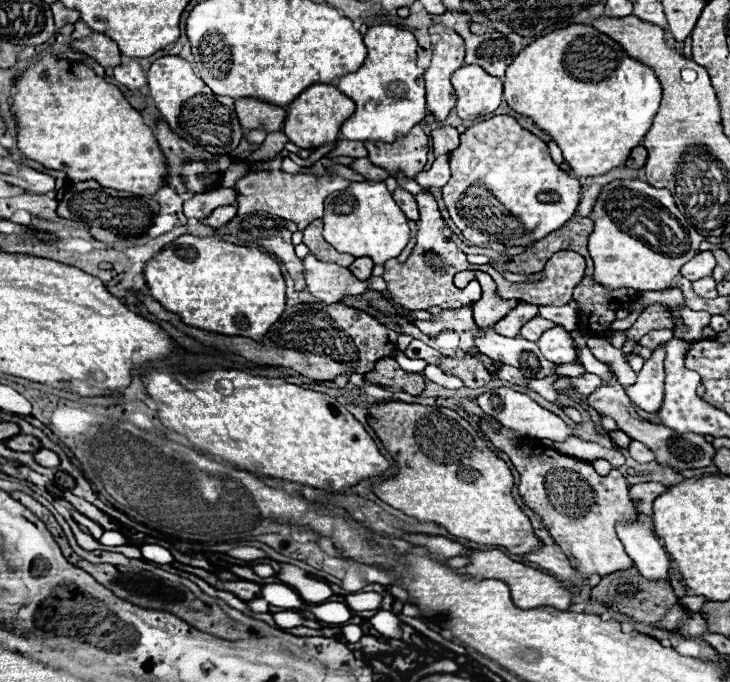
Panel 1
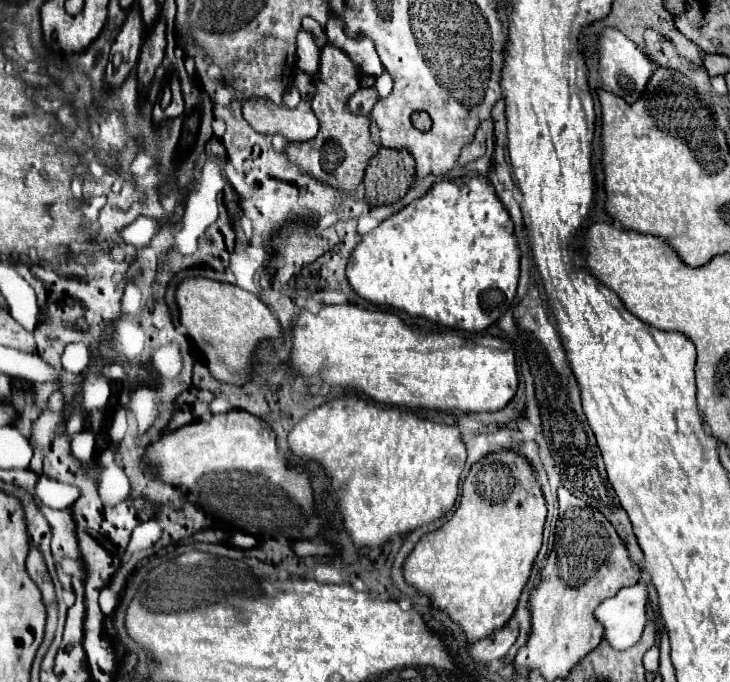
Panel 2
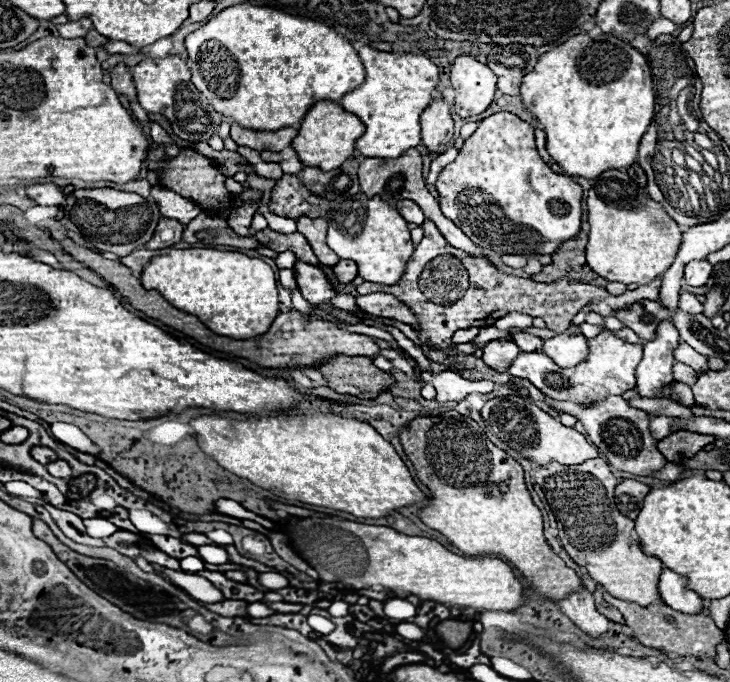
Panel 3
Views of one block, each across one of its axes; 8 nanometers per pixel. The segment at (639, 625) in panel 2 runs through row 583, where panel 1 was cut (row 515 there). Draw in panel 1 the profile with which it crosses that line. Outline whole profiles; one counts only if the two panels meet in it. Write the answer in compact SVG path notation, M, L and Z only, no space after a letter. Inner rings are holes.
M638 514L636 522L618 526L622 544L626 546L628 556L634 560L634 566L640 574L652 582L670 578L670 560L658 538L652 534L652 520L644 514Z

